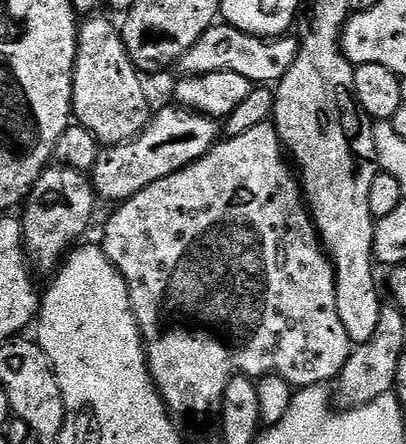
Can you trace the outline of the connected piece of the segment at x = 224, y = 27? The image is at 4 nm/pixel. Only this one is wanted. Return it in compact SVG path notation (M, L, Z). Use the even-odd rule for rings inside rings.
M217 23L194 46L183 58L178 61L181 73L190 76L201 76L202 74L214 74L215 72L233 72L242 74L242 78L251 80L256 86L275 85L294 66L294 58L300 49L295 39L285 34L275 38L263 36L251 36L242 30L232 27L231 24Z

